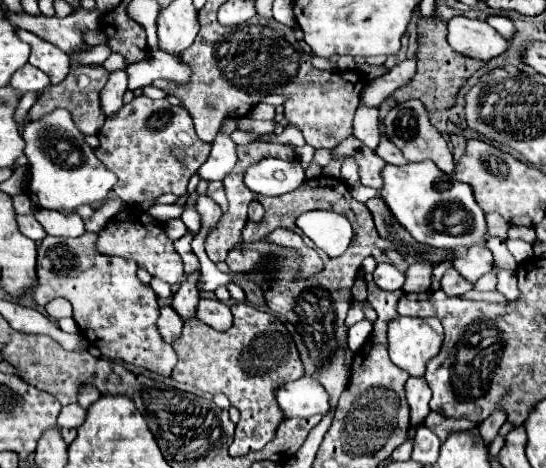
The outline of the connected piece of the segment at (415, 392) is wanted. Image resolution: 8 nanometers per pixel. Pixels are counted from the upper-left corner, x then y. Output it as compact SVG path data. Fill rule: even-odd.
M409 378L407 380L407 402L411 406L411 430L407 434L407 438L415 436L415 428L421 426L427 418L429 410L429 400L431 400L431 390L427 388L425 378Z

